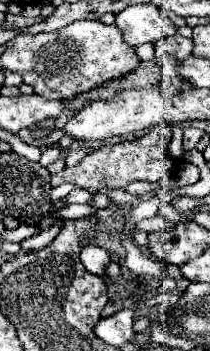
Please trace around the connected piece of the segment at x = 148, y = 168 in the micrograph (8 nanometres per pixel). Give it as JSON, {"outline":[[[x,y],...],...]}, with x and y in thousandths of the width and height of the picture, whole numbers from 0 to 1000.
{"outline":[[[743,359],[724,376],[705,376],[695,387],[638,399],[638,405],[571,405],[543,416],[486,416],[429,439],[410,439],[410,450],[352,473],[352,479],[305,479],[276,496],[248,496],[248,530],[286,530],[286,524],[352,524],[371,536],[438,536],[457,547],[524,536],[600,536],[619,519],[648,513],[695,513],[695,519],[762,519],[781,501],[810,501],[829,490],[829,456],[800,444],[800,416],[810,416],[810,393],[800,393],[800,365],[790,359]]]}

